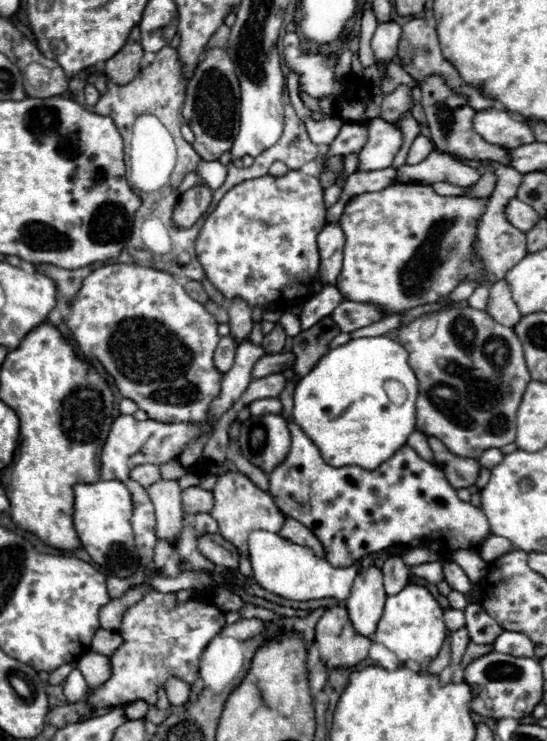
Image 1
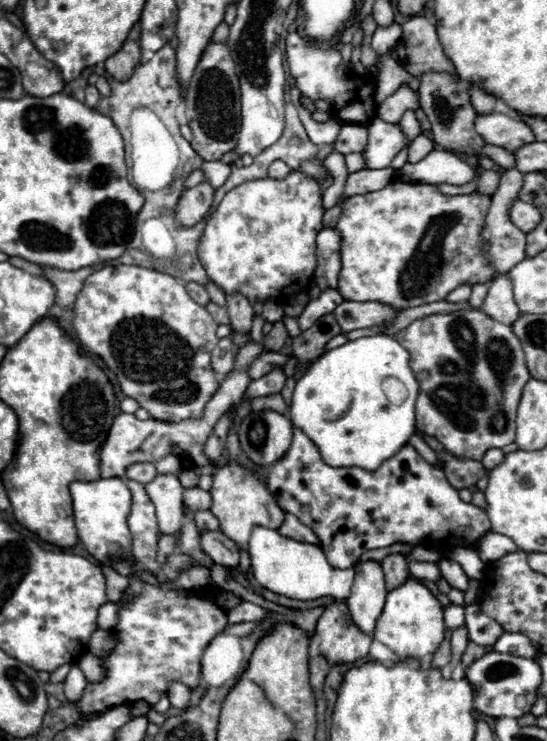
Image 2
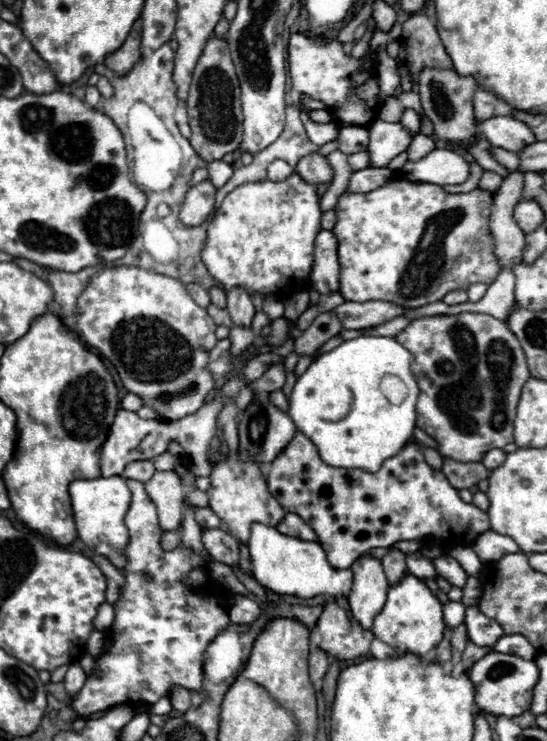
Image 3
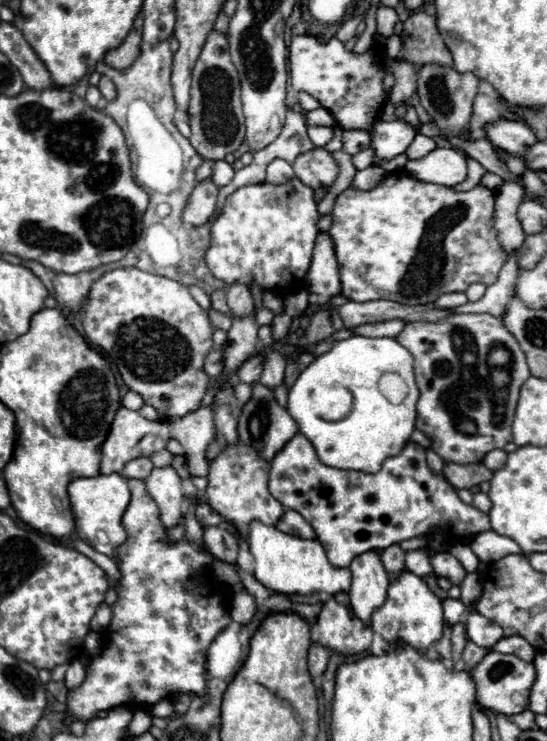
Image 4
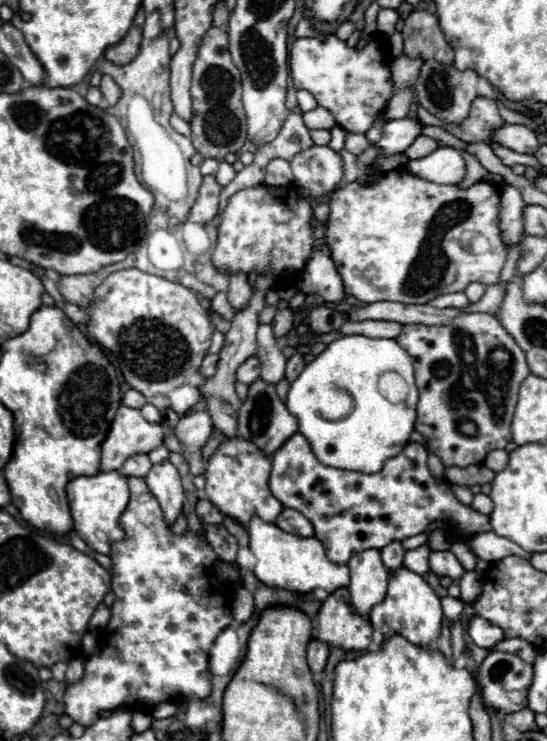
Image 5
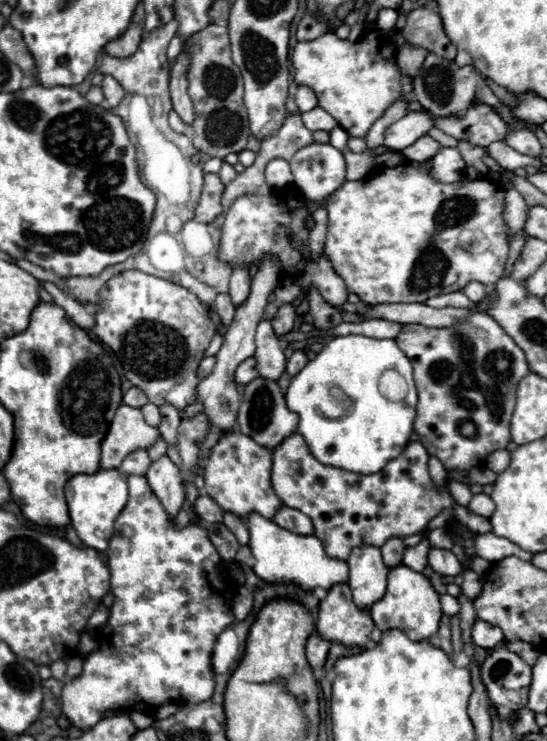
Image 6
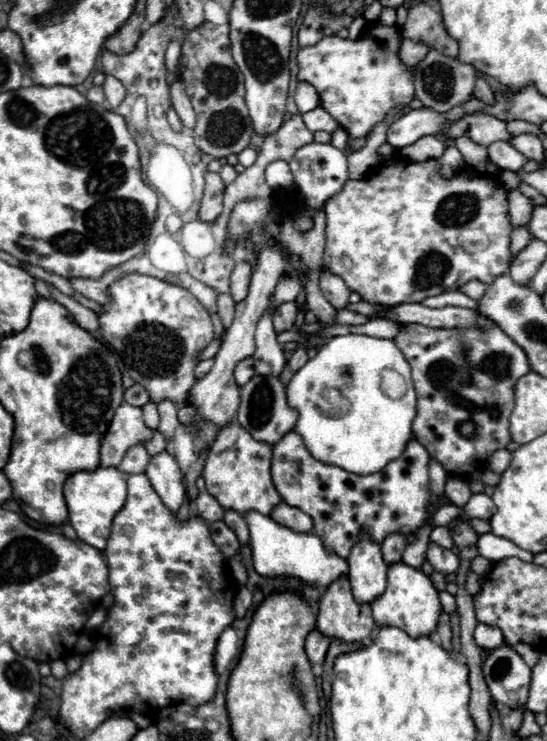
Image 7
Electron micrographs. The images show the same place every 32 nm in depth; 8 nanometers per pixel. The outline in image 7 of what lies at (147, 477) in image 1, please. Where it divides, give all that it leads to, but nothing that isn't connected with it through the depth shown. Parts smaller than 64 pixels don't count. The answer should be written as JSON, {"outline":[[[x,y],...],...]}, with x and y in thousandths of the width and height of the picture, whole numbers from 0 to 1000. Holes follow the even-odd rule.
{"outline":[[[249,599],[230,610],[227,621],[216,626],[216,634],[230,637],[230,640],[256,640],[267,634],[271,621],[274,621],[274,615],[271,615],[267,605],[260,599]]]}

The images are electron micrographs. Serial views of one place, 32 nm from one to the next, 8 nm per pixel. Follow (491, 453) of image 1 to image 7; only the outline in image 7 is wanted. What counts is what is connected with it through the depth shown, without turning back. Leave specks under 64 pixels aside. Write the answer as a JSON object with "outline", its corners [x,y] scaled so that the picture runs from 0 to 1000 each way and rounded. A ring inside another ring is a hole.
{"outline":[[[907,607],[907,610],[892,618],[892,626],[888,626],[888,629],[892,629],[892,634],[918,640],[918,637],[929,632],[932,621],[936,621],[936,613],[932,613],[929,607]]]}

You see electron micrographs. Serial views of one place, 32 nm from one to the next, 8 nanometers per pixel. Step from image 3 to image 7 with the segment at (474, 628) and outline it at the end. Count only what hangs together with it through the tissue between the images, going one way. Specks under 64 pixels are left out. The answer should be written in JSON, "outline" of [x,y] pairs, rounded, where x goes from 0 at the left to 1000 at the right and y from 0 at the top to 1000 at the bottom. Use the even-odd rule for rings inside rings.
{"outline":[[[874,842],[870,853],[867,853],[867,861],[870,861],[870,869],[881,877],[903,877],[903,874],[921,869],[918,853],[910,848],[903,848],[903,845],[892,845],[892,842]]]}

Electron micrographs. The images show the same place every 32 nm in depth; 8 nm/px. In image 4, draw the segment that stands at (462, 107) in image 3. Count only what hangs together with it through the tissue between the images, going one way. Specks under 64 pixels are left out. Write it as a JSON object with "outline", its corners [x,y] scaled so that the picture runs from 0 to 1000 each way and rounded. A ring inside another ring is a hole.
{"outline":[[[775,86],[764,97],[764,132],[779,151],[797,162],[797,170],[819,184],[841,184],[852,178],[859,154],[863,154],[863,135],[874,127],[874,105],[863,97],[834,97],[826,89],[812,92],[804,86]]]}

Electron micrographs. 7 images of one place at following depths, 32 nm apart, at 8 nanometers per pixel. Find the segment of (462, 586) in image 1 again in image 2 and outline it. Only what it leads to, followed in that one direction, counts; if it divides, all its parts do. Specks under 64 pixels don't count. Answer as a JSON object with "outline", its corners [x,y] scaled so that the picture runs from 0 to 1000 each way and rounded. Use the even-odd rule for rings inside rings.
{"outline":[[[804,753],[801,756],[801,767],[804,767],[804,775],[808,780],[826,791],[826,794],[837,794],[837,796],[852,796],[856,794],[856,777],[852,772],[845,769],[845,764],[823,753]]]}

